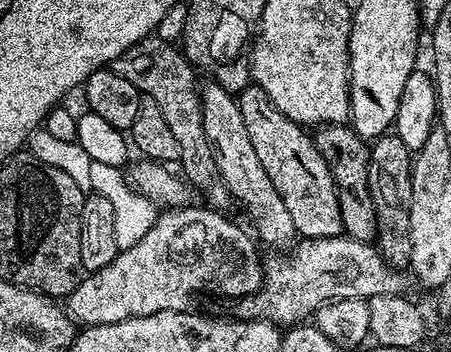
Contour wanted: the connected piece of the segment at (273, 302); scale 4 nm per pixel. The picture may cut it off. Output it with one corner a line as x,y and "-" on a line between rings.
347,234
327,236
317,240
301,239
287,254
272,254
269,260
265,259
262,271
264,283
251,301
251,303
253,302
251,315
262,320
269,320
271,324
277,326
295,326
307,321
316,309
321,308
330,300
369,301
374,296
382,294
402,296
409,291
407,288
410,276
407,271
388,265
381,258
379,247
375,243
366,240
353,240

